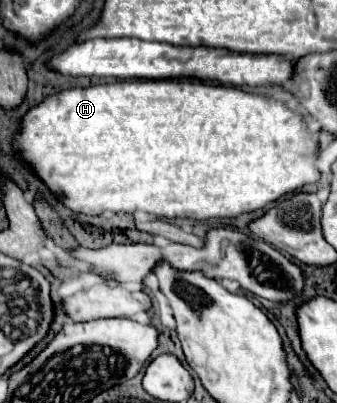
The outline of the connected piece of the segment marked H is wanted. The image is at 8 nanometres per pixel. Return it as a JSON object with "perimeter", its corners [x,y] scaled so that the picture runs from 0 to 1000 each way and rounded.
{"perimeter":[[[350,201],[320,211],[267,211],[249,221],[208,221],[184,226],[172,236],[136,241],[125,256],[95,266],[71,295],[65,295],[65,330],[47,340],[53,370],[65,395],[77,395],[107,434],[178,489],[178,499],[249,533],[297,533],[309,524],[433,524],[463,538],[552,538],[552,543],[635,543],[635,538],[706,538],[718,529],[748,529],[766,519],[795,514],[801,504],[819,504],[831,494],[849,494],[872,479],[884,479],[902,459],[932,459],[950,449],[950,419],[938,414],[944,400],[944,335],[926,330],[902,310],[902,285],[884,275],[866,275],[843,251],[831,246],[795,246],[772,241],[718,221],[694,216],[659,216],[659,211],[611,211],[588,201]]]}

